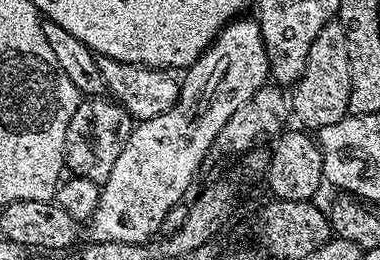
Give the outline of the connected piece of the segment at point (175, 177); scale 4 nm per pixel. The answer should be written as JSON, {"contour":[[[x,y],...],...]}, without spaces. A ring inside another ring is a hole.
{"contour":[[[240,16],[227,23],[219,35],[215,38],[212,46],[207,49],[207,52],[199,57],[197,62],[182,75],[181,78],[181,93],[178,101],[175,102],[173,108],[169,108],[169,112],[161,112],[161,116],[155,116],[149,120],[145,120],[142,124],[136,125],[132,134],[127,141],[127,148],[121,152],[121,156],[113,163],[113,172],[111,173],[111,181],[104,182],[101,186],[101,197],[99,199],[99,207],[97,212],[93,212],[93,216],[89,219],[89,227],[91,226],[91,235],[89,236],[92,242],[124,242],[125,244],[147,244],[150,243],[151,237],[156,237],[161,228],[161,220],[165,220],[165,215],[168,214],[169,208],[173,208],[178,202],[184,201],[188,196],[186,190],[191,186],[191,174],[195,174],[199,170],[199,165],[206,160],[207,154],[211,150],[211,145],[215,139],[215,134],[221,132],[221,128],[229,121],[229,116],[233,116],[233,112],[237,112],[237,108],[242,108],[245,105],[245,100],[253,97],[253,92],[257,92],[261,87],[268,85],[271,72],[269,64],[269,56],[267,48],[263,43],[263,36],[258,21],[254,17]]]}

